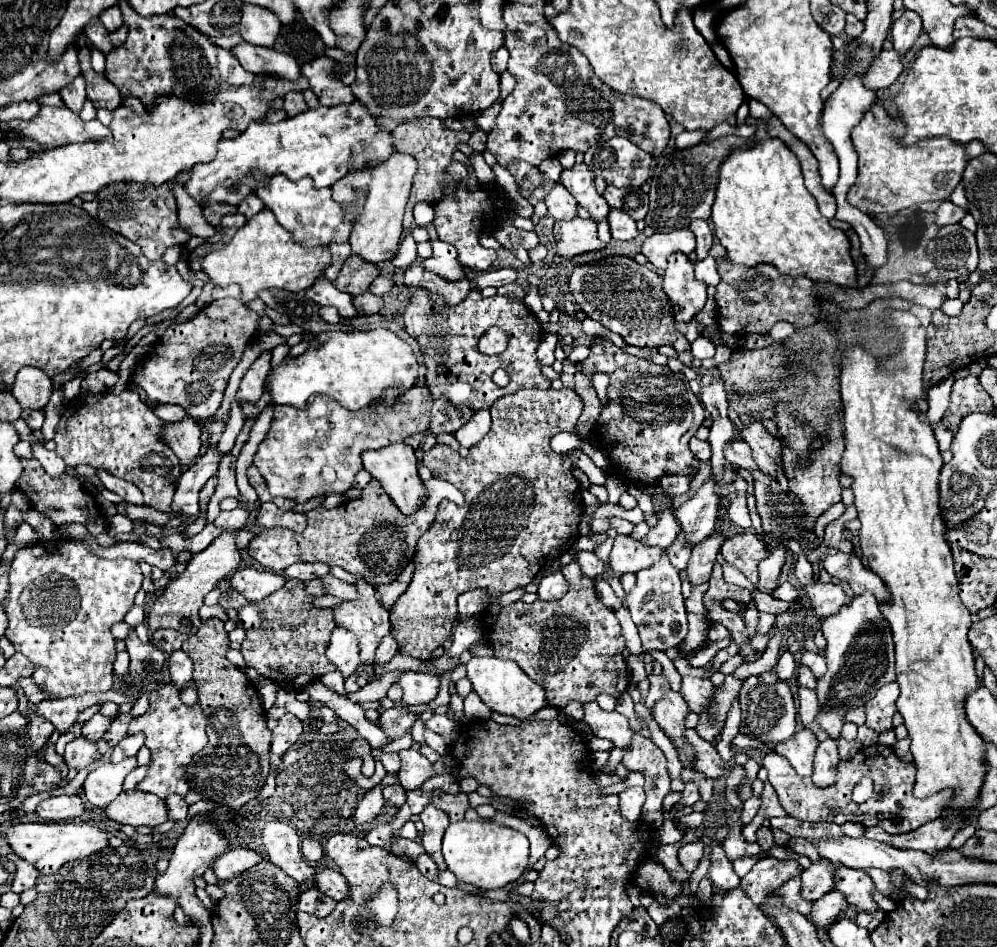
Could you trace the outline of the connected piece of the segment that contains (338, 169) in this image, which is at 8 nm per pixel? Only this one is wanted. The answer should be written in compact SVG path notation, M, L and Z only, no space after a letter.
M360 102L332 108L318 106L276 124L250 122L240 136L232 140L222 138L212 162L194 164L190 168L186 192L198 206L212 202L238 206L244 198L256 192L256 186L264 186L276 174L284 174L290 180L310 176L316 188L324 188L332 186L354 168L386 160L392 150L390 132L378 128L374 116L362 108Z

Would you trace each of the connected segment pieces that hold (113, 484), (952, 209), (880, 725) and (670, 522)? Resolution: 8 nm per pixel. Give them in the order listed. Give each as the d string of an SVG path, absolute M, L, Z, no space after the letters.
M98 470L98 478L100 478L100 482L102 482L108 490L112 490L114 494L118 494L118 496L120 496L122 500L126 500L128 504L136 504L136 506L142 506L142 504L144 504L142 492L140 492L134 484L130 484L130 482L122 480L122 478L116 478L116 476L112 476L112 474L104 472L104 470Z
M942 202L936 210L936 224L938 226L946 226L946 224L958 224L962 218L966 216L966 212L962 208L958 208L952 202Z
M890 682L882 686L876 696L866 704L866 724L876 732L882 732L892 726L892 714L896 712L898 684Z
M664 506L658 514L658 524L648 532L648 536L642 542L644 544L660 544L660 548L668 548L678 538L678 532L680 532L680 526L672 518L672 509L670 506Z

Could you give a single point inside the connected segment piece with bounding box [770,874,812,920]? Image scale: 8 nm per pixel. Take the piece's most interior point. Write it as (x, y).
(789, 893)

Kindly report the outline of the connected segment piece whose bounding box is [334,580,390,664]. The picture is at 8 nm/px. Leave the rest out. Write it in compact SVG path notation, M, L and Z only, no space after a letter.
M364 580L356 584L358 598L356 600L342 600L338 608L334 608L336 626L350 630L360 640L360 660L362 664L374 662L374 650L380 640L388 634L388 610L378 604L374 596L374 588Z

